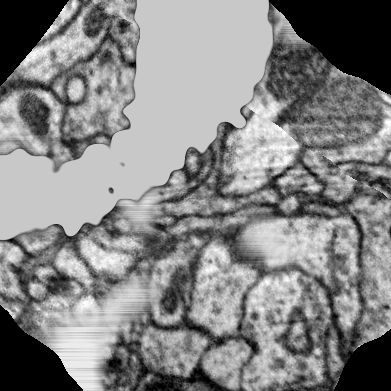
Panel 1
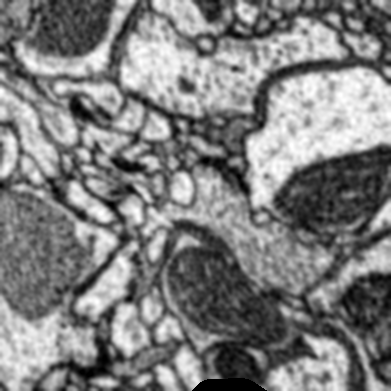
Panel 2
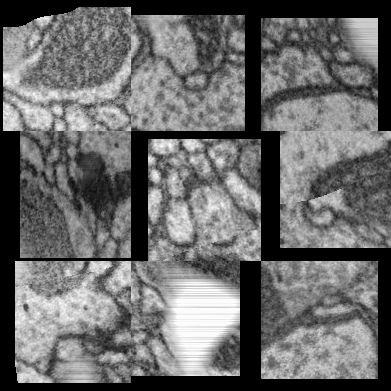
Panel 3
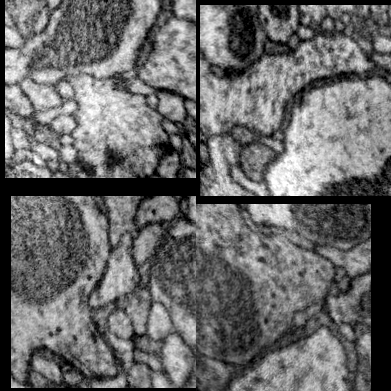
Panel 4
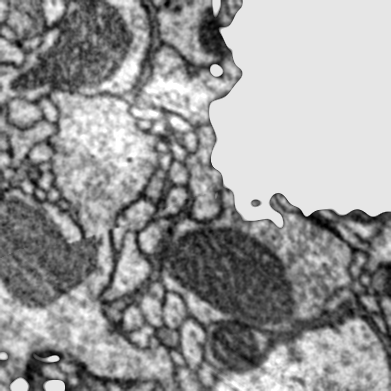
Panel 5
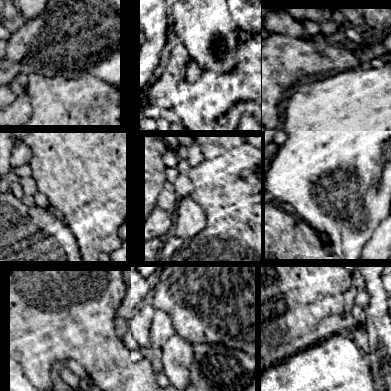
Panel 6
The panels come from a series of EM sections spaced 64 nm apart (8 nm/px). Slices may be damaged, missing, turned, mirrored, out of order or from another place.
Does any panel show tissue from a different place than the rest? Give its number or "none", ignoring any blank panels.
1

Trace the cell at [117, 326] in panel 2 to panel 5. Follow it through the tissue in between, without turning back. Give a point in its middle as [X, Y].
[132, 317]

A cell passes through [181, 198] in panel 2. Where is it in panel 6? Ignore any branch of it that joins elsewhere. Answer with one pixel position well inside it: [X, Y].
[191, 221]

